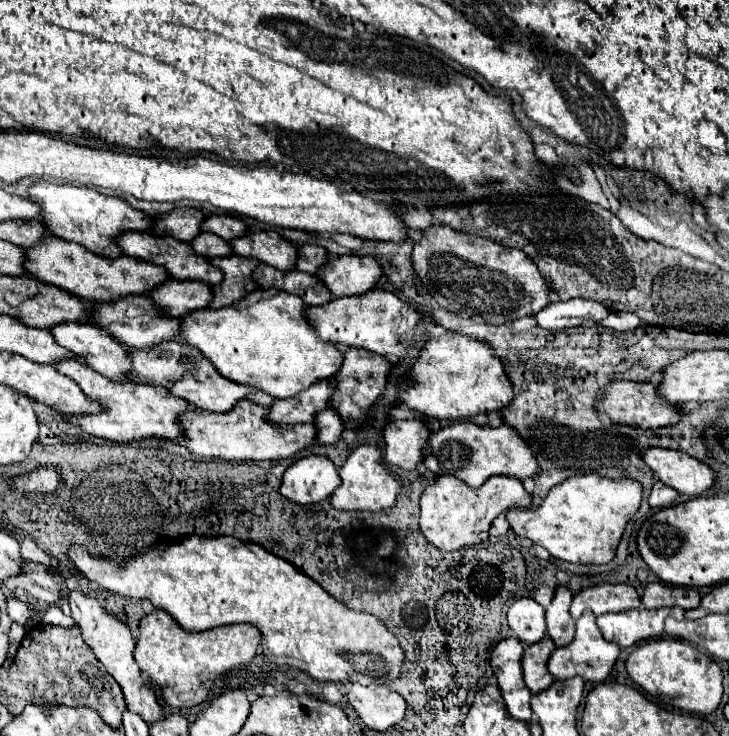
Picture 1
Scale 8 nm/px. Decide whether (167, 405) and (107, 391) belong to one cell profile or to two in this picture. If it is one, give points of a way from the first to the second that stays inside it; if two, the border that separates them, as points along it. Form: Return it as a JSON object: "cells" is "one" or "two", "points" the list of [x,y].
{"cells":"one","points":[[144,402]]}

